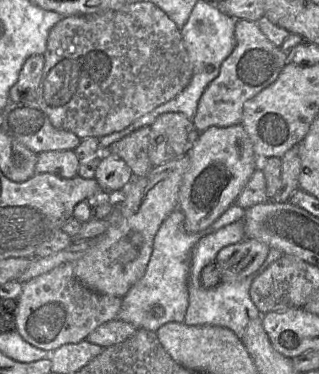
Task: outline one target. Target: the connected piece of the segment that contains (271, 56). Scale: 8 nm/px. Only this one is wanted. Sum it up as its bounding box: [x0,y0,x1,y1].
[192,19,288,133]

